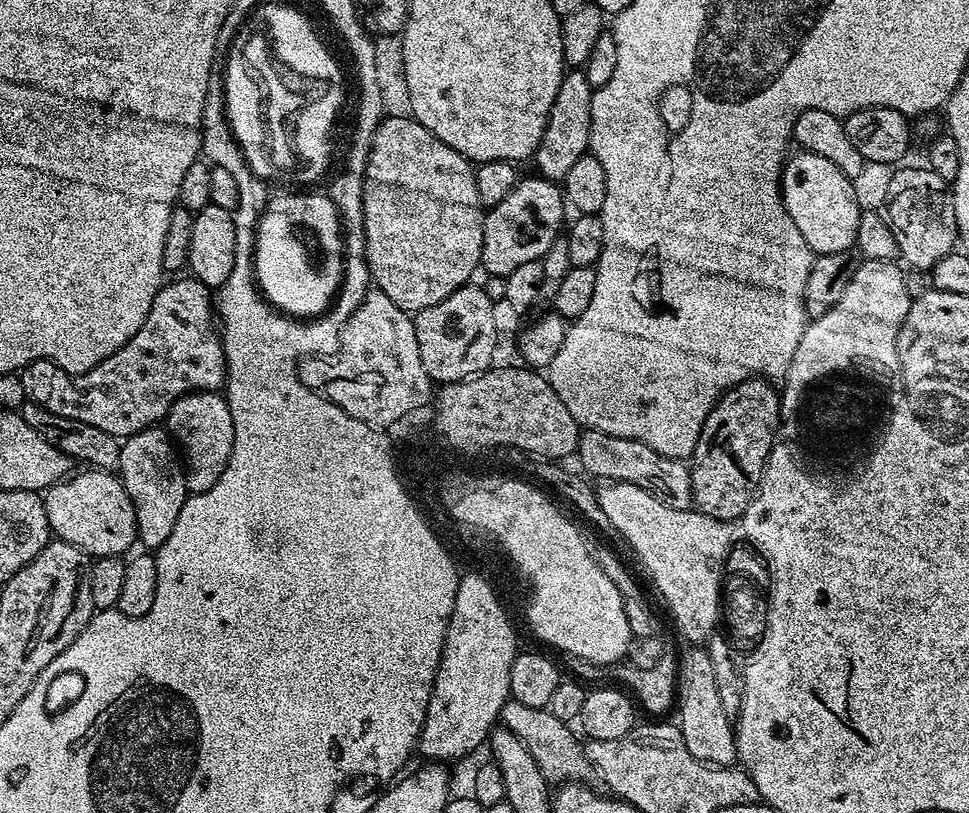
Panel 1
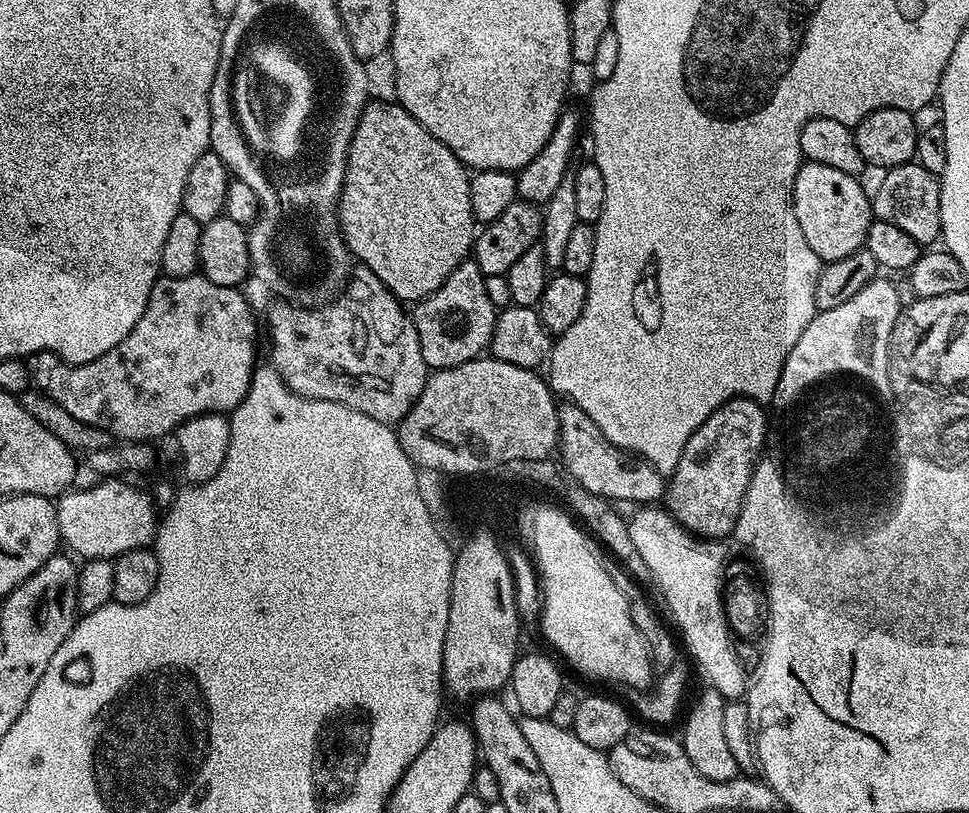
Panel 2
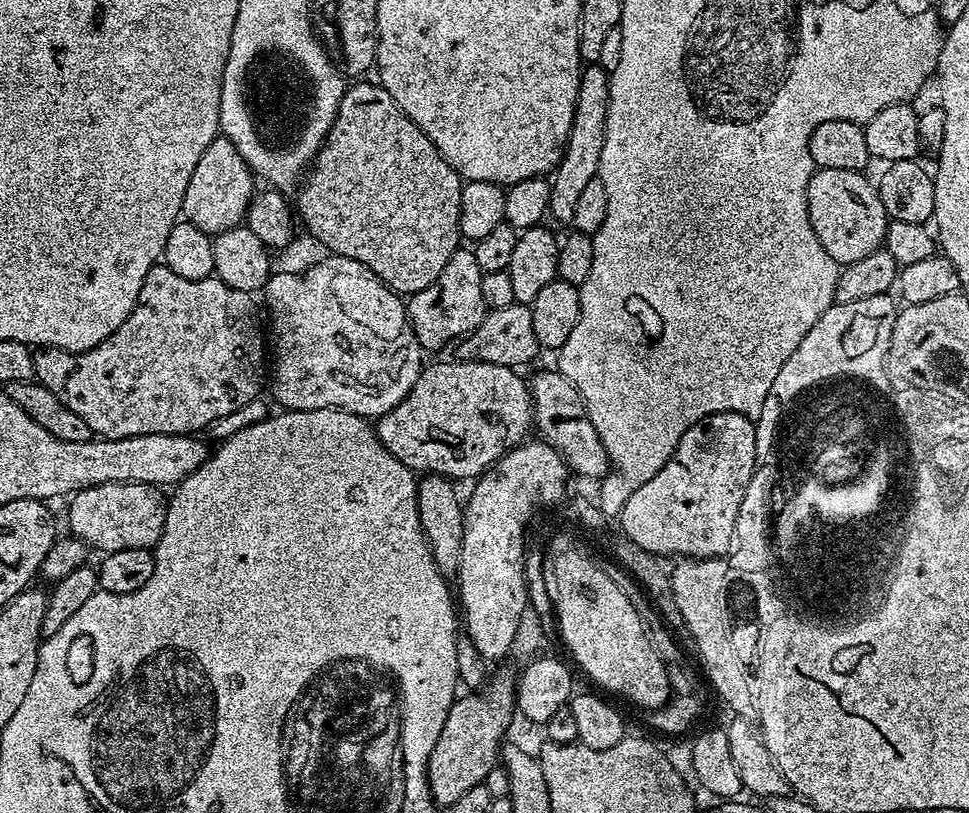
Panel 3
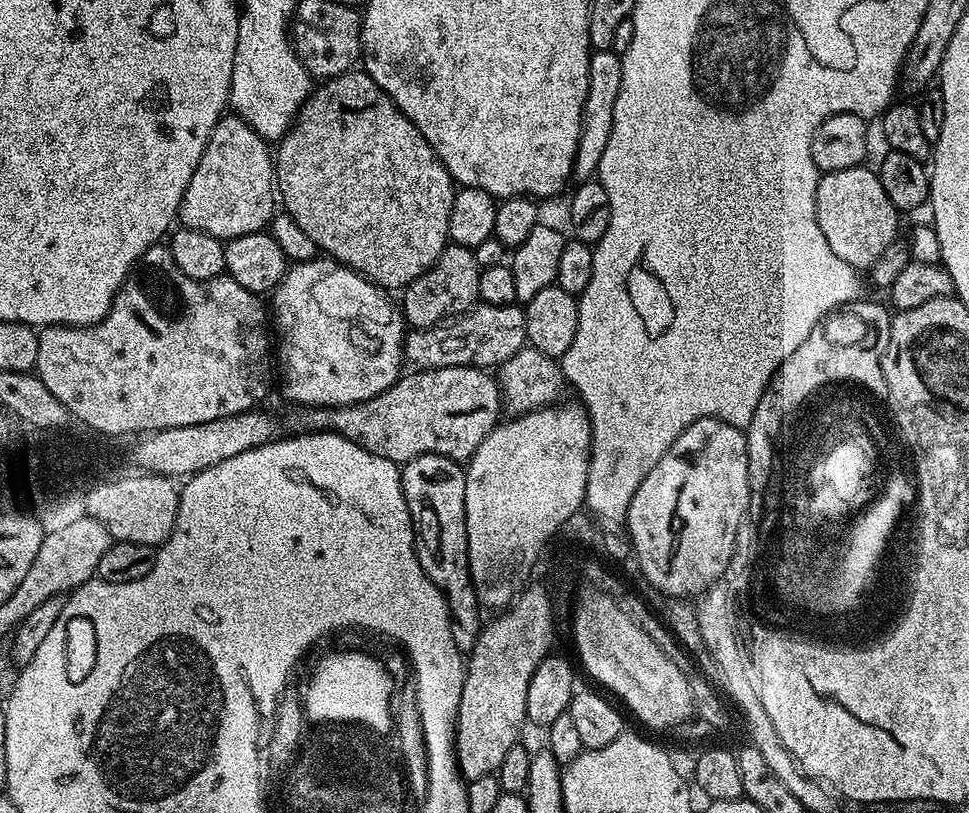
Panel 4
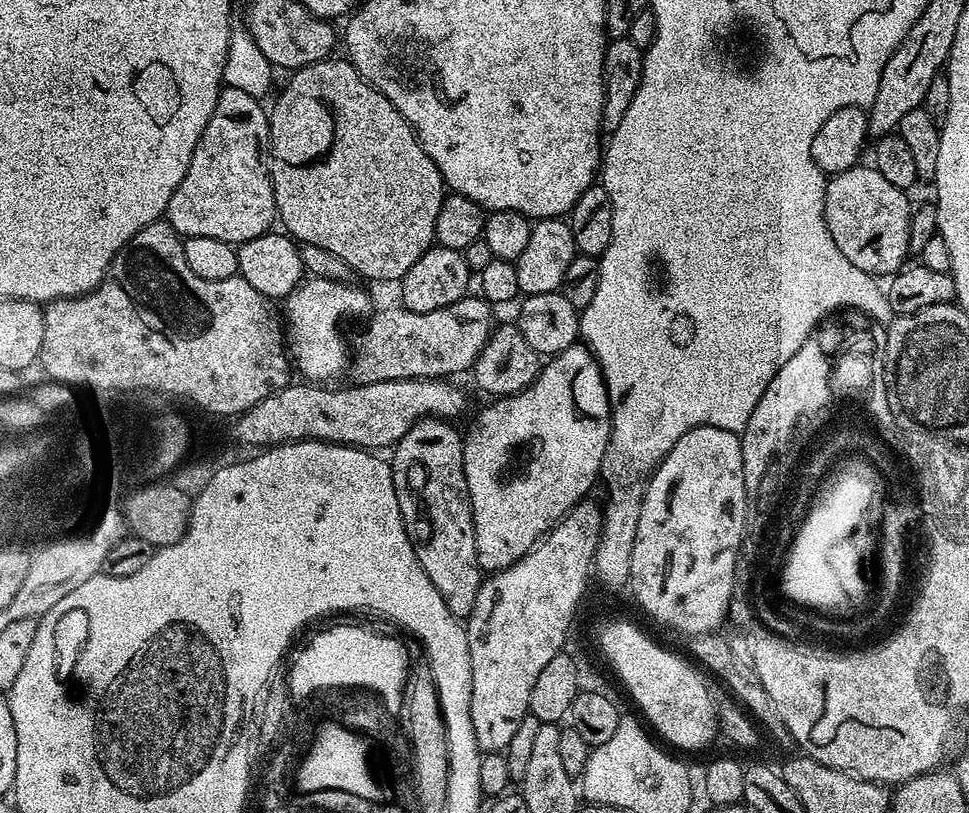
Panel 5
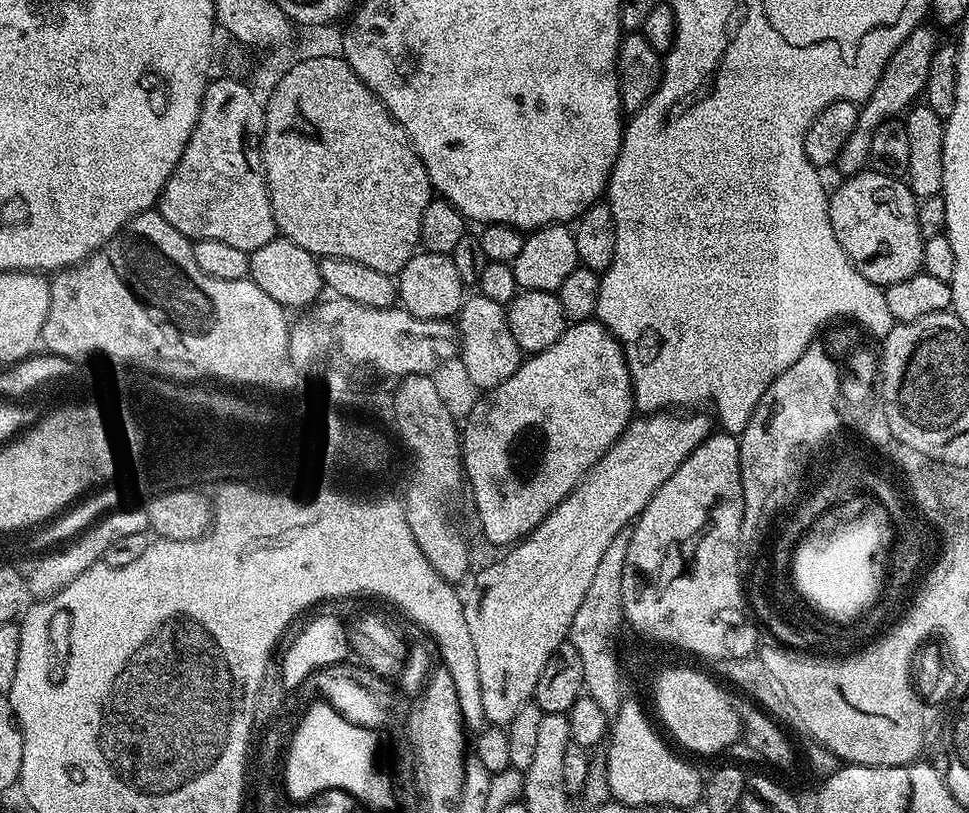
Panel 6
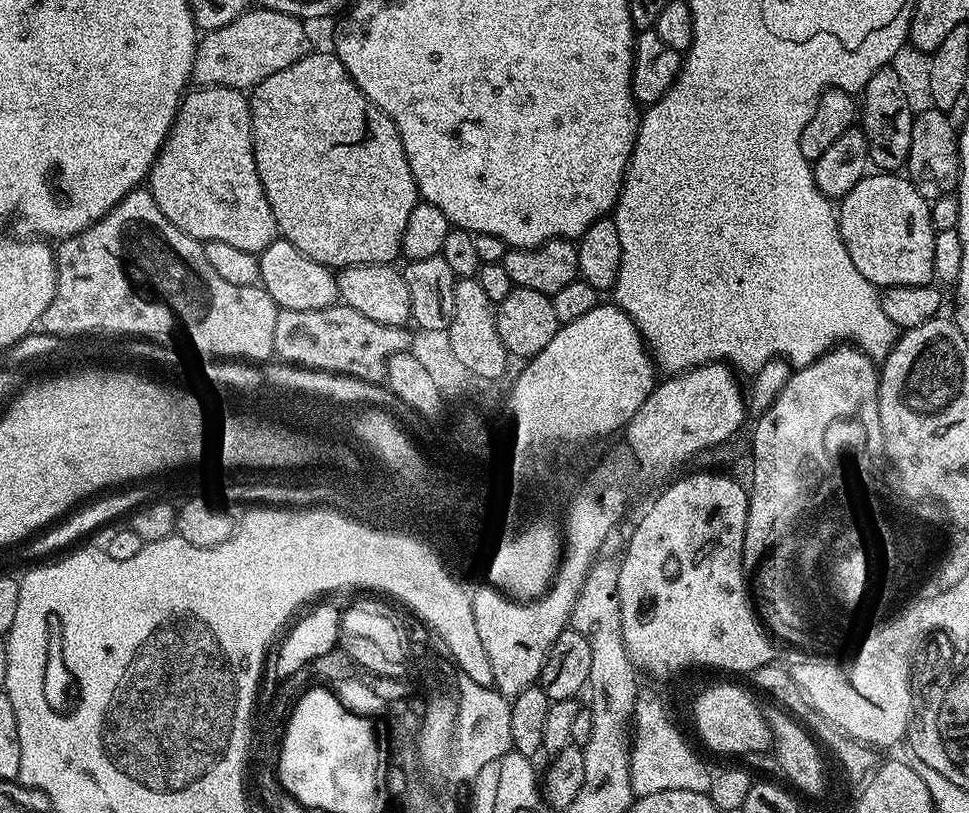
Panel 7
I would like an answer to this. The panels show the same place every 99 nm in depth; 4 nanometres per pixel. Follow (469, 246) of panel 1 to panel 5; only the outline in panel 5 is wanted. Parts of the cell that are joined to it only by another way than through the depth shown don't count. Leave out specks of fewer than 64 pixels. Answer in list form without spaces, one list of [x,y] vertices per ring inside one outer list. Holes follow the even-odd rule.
[[[329,58],[319,60],[305,68],[295,69],[292,76],[284,84],[280,93],[275,93],[276,101],[270,104],[270,115],[268,117],[268,138],[270,145],[270,171],[272,173],[272,189],[274,190],[274,202],[276,203],[276,214],[283,231],[291,236],[293,240],[301,245],[313,244],[322,246],[322,250],[330,250],[330,254],[338,254],[346,262],[346,266],[352,268],[357,277],[365,276],[368,280],[393,280],[399,281],[426,254],[426,250],[433,247],[436,239],[436,222],[438,210],[442,206],[446,195],[446,185],[438,166],[426,154],[421,146],[416,131],[409,126],[406,118],[398,114],[398,110],[387,98],[383,96],[372,84],[364,79],[359,70],[352,65],[347,58]]]

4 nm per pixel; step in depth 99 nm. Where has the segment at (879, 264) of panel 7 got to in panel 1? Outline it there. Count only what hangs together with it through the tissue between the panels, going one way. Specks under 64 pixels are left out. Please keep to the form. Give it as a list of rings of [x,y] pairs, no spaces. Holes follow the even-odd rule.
[[[803,150],[789,155],[780,177],[780,195],[784,197],[786,214],[794,218],[794,226],[798,226],[802,238],[806,238],[806,246],[810,246],[816,256],[838,254],[855,245],[862,211],[856,187],[854,181],[827,158],[818,158],[818,154]]]

